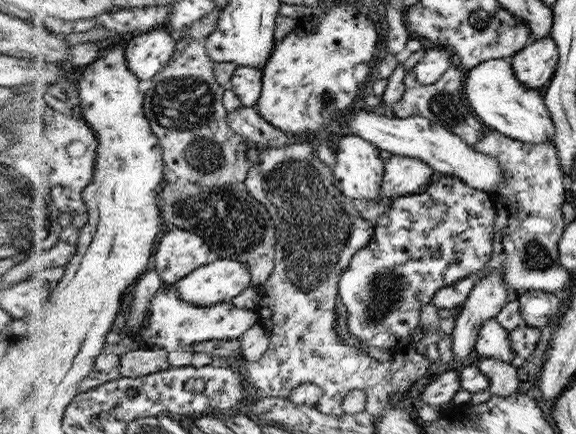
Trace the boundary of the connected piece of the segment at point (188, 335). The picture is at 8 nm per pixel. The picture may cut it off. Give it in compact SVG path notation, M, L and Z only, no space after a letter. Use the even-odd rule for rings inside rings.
M178 282L163 284L158 295L152 301L152 311L144 327L138 331L138 338L144 340L150 347L160 347L170 351L187 349L198 342L215 339L241 339L256 323L261 321L260 314L255 308L243 308L233 301L218 303L212 307L196 307L184 301L178 293Z

